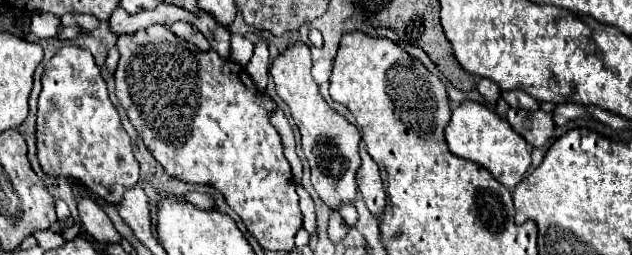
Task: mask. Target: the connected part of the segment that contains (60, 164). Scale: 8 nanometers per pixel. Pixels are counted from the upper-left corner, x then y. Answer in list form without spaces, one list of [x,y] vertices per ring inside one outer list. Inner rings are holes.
[[[66,44],[46,64],[38,98],[36,138],[38,158],[46,172],[84,182],[108,204],[120,204],[124,190],[138,182],[138,162],[132,154],[130,136],[120,124],[100,68],[88,50]],[[52,108],[58,110],[60,118],[50,118]]]

